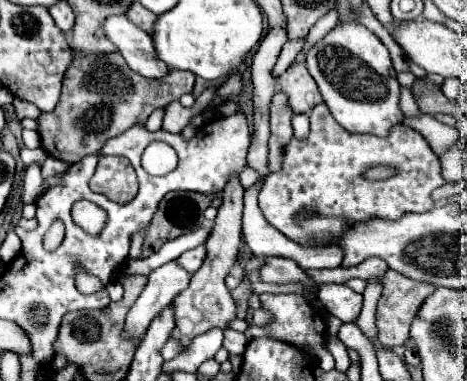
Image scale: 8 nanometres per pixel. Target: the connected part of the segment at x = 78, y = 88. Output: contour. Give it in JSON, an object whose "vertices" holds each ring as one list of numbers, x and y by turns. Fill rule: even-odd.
{"vertices":[[73,53,73,63,67,69,63,81,61,101,57,103,55,111,43,113,39,117,41,145,47,149,47,155,65,161,71,167,87,155,99,155,107,139,121,135,137,123,145,123,157,107,165,107,171,101,177,101,181,95,191,93,193,83,195,75,191,71,169,69,165,77,153,81,135,75,119,53,95,57,91,55,91,59,79,59,79,55],[93,75,103,75,107,89,103,87,103,83,97,83,99,79]]}

